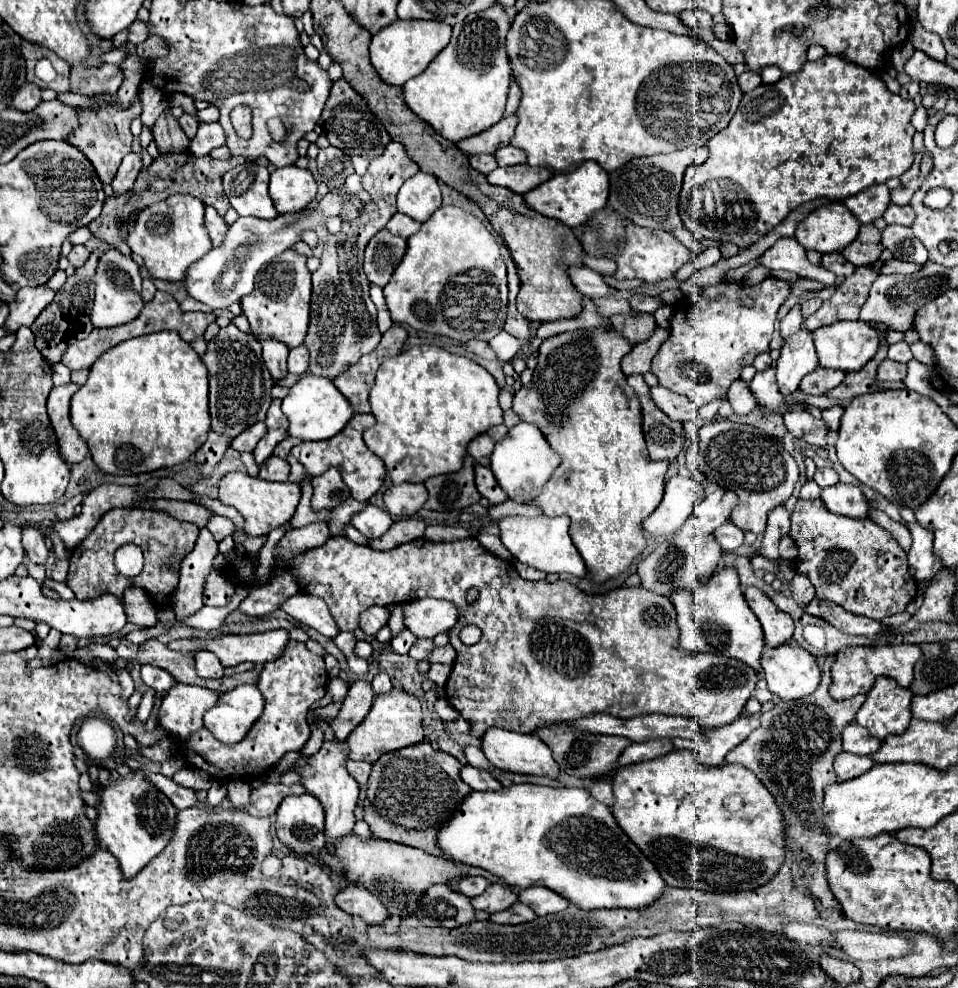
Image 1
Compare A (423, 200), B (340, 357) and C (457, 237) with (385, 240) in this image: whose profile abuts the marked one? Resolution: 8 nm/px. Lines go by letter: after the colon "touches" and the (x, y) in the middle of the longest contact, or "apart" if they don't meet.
A: apart
B: touches (363, 255)
C: touches (398, 264)

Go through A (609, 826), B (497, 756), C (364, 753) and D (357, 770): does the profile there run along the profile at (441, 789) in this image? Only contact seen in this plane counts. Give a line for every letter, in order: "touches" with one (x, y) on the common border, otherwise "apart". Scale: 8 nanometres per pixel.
A: touches (445, 822)
B: apart
C: touches (397, 749)
D: touches (369, 773)

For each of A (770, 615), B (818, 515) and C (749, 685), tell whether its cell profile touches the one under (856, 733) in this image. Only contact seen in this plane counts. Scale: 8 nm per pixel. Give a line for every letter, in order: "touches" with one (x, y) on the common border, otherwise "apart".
A: apart
B: apart
C: apart

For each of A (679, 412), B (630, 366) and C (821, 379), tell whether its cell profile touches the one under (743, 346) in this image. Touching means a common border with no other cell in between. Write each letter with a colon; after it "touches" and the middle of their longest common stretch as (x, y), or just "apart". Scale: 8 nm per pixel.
A: touches (679, 394)
B: touches (659, 348)
C: apart

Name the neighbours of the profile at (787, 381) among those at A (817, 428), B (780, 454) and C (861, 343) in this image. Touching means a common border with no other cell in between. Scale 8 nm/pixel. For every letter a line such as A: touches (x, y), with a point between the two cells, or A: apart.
A: apart
B: apart
C: touches (814, 349)

